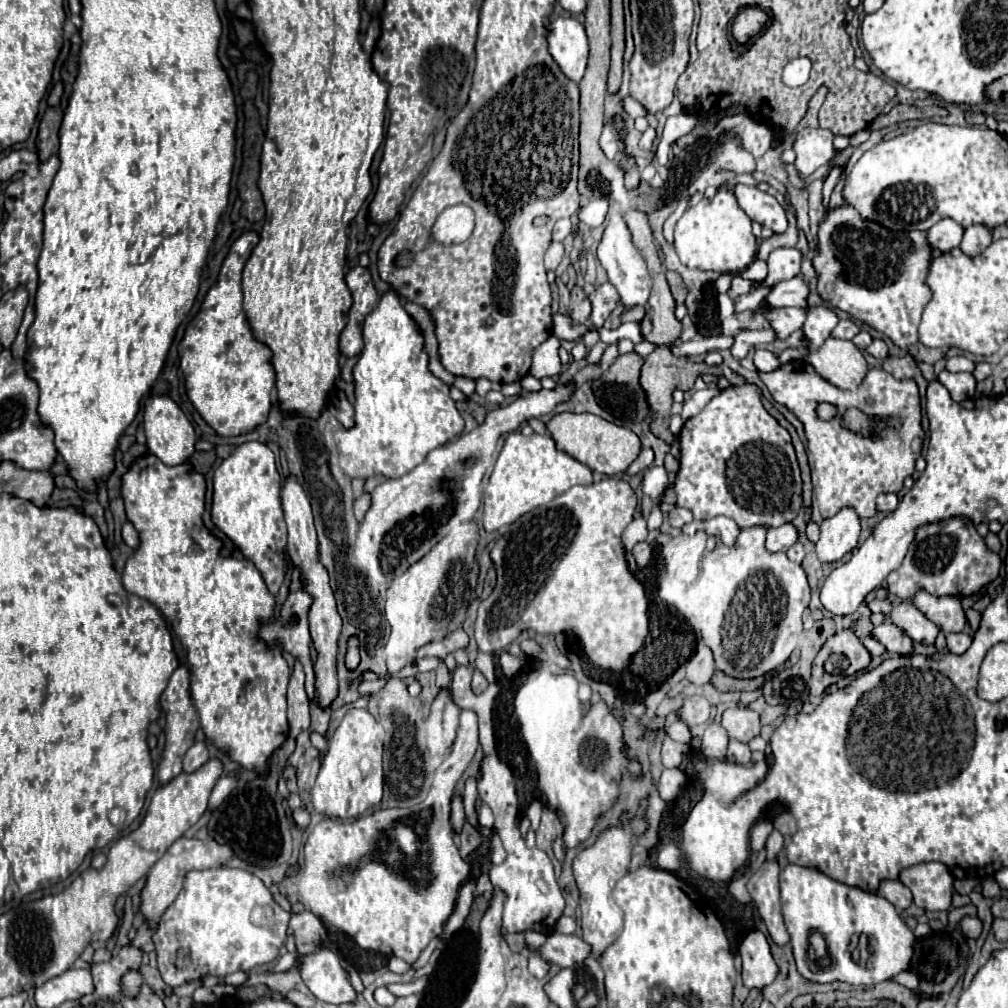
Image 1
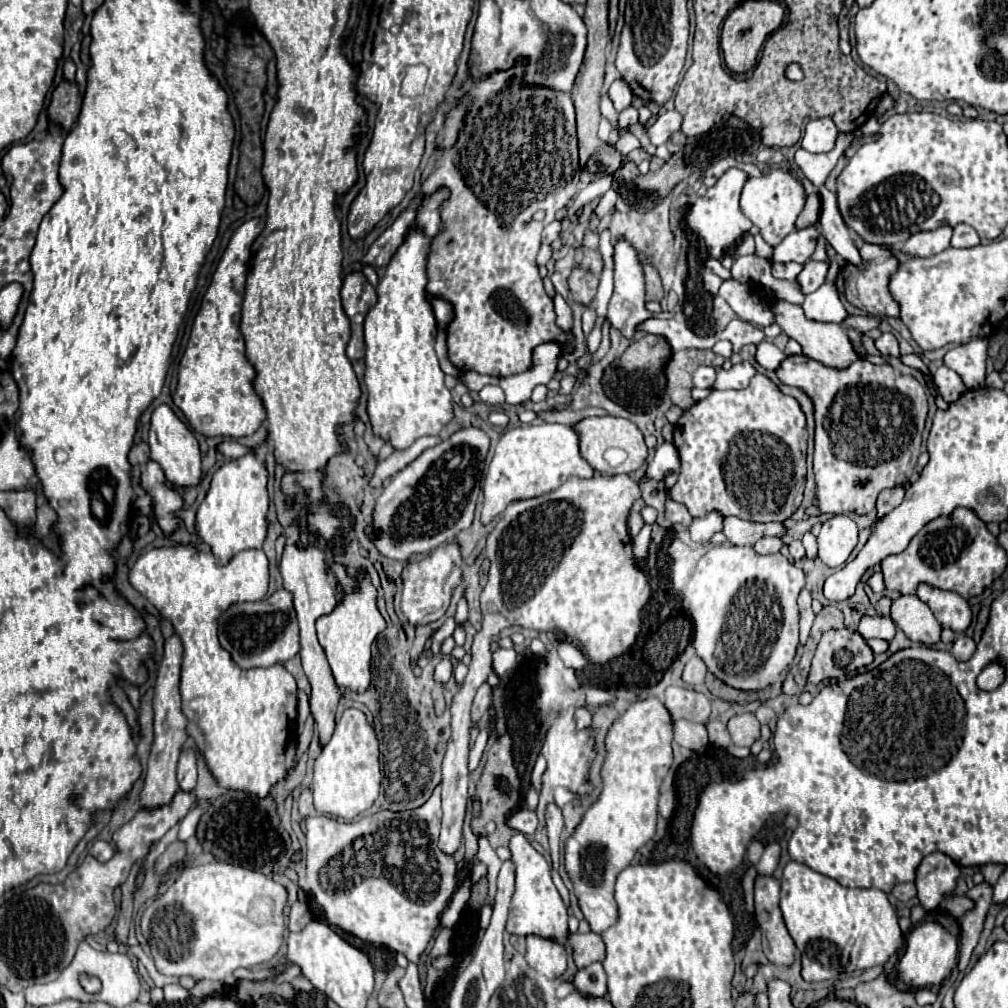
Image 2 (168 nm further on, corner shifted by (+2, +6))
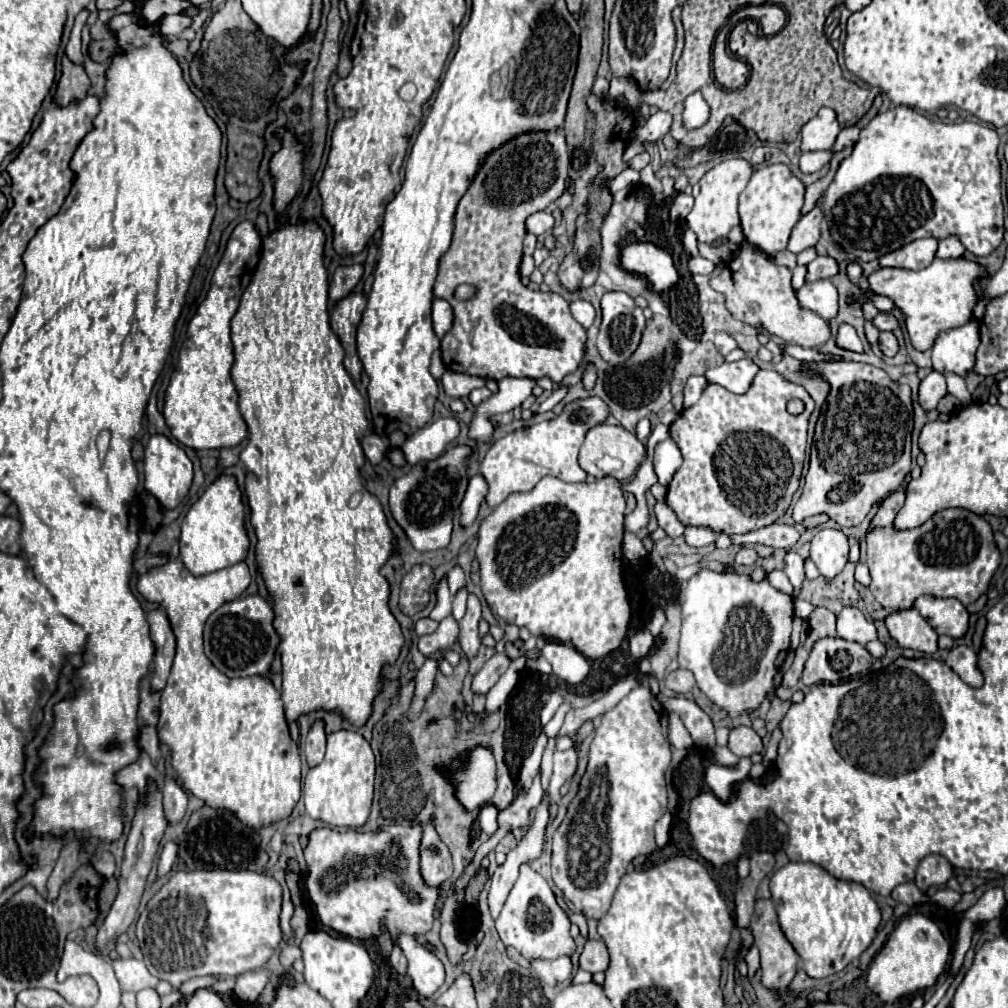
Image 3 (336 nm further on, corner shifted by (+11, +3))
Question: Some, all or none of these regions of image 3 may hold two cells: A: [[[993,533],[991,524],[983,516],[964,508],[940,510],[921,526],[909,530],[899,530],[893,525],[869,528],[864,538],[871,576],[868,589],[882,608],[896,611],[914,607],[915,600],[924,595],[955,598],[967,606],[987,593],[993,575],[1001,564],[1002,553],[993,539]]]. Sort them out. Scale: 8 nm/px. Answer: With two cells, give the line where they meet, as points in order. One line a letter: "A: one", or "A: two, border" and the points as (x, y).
A: one

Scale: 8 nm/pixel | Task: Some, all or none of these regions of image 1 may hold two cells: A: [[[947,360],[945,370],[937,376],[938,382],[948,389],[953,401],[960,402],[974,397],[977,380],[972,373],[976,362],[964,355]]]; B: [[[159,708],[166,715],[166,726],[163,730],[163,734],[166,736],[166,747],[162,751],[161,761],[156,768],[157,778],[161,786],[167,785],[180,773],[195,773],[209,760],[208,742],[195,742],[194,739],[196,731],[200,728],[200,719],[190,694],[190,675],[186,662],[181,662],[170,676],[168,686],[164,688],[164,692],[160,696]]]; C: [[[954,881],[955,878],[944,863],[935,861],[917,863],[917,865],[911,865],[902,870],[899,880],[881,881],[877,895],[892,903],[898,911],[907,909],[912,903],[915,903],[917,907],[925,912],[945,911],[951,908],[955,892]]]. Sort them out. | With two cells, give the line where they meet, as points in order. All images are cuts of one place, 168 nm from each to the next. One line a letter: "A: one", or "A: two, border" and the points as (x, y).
A: two, border (945, 370), (951, 372), (966, 371), (971, 374)
B: two, border (194, 741), (182, 757), (183, 771)
C: two, border (898, 880), (911, 892), (913, 902)

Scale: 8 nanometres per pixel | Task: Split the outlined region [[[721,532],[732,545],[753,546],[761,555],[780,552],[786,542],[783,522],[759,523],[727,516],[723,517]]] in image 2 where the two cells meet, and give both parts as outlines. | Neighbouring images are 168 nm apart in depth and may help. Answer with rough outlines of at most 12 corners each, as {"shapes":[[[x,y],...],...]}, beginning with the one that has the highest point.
{"shapes":[[[723,517],[721,532],[736,546],[786,537],[783,522]],[[767,536],[756,542],[753,549],[761,555],[780,552],[783,536]]]}

